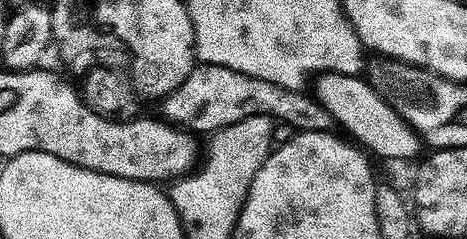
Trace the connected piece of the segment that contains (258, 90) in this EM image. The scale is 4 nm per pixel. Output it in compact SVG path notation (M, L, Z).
M199 64L181 87L162 101L161 116L167 123L192 134L214 134L253 116L269 116L272 121L295 127L298 133L335 132L337 125L333 114L329 114L314 95L307 94L298 88L273 86L273 82L261 82L224 67Z

